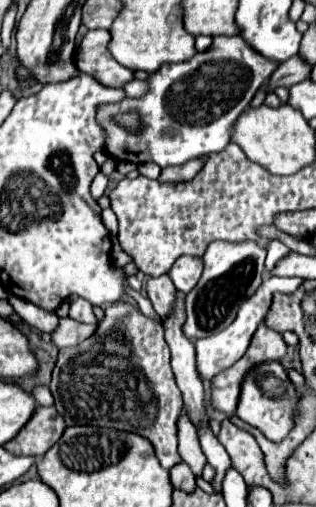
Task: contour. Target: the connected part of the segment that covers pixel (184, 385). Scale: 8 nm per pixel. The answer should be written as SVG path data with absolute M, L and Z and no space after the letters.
M177 292L177 298L173 302L171 314L167 318L163 318L165 340L167 340L169 350L171 350L171 368L175 372L177 386L179 386L179 390L183 394L183 404L187 408L187 416L189 416L189 420L191 420L193 426L205 426L205 428L209 428L209 418L207 418L207 412L205 412L205 392L203 392L203 384L201 384L201 378L199 378L197 368L195 368L195 344L181 330L181 326L185 322L185 304L183 304L183 298L185 298L185 294Z

